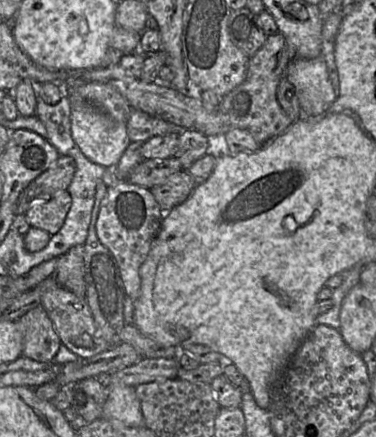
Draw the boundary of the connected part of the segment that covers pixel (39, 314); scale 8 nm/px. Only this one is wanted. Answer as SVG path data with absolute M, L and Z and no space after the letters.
M43 306L31 309L19 321L24 326L22 355L38 362L52 362L61 341Z

